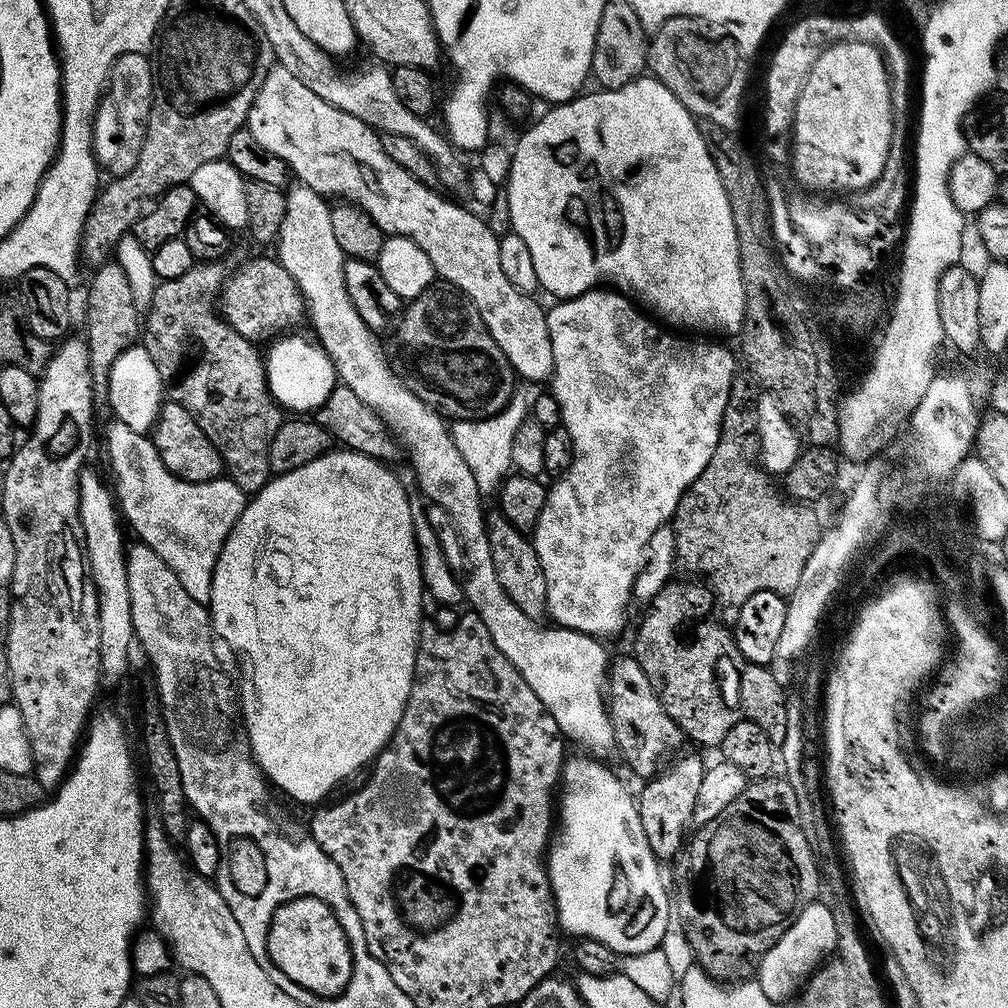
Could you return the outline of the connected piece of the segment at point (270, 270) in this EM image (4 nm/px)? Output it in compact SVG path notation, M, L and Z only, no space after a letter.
M279 259L252 260L244 264L236 273L225 279L224 287L218 297L218 312L223 316L225 322L238 334L242 334L247 340L253 342L268 342L277 334L287 333L295 324L305 323L306 301L300 287L294 282L294 278L281 266Z

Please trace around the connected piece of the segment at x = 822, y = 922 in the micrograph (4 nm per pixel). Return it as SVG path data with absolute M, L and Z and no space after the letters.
M827 903L807 904L778 938L778 942L774 942L772 949L762 958L758 969L758 983L762 994L777 1002L783 1002L787 996L795 997L808 977L835 952L834 914L830 914Z

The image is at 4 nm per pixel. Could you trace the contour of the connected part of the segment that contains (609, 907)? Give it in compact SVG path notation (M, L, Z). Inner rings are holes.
M592 760L564 761L562 787L558 792L558 823L546 853L546 867L556 906L555 919L572 938L597 940L621 957L661 947L670 897L660 877L661 865L643 833L633 793L628 793L618 777Z

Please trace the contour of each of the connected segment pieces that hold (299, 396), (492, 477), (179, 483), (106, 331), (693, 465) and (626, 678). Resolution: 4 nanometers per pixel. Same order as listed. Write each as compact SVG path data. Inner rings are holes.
M296 334L281 335L267 345L268 389L272 391L281 409L292 414L312 414L324 405L326 398L330 398L330 394L336 389L338 383L336 365L332 363L323 344L315 339L312 341L304 336L292 335Z
M513 395L512 400L501 412L488 416L484 420L458 420L453 419L450 424L454 446L466 458L466 466L470 466L470 474L474 474L474 482L478 482L481 490L495 489L503 484L504 477L513 471L510 449L514 443L514 432L522 422L529 419L529 397Z
M113 419L111 423L104 432L104 448L112 471L114 500L127 527L129 524L140 535L139 543L150 546L178 574L178 582L182 582L194 602L207 605L218 554L222 554L222 546L242 514L246 493L230 478L210 482L180 480L166 470L158 450L145 433L130 430L121 420Z
M105 262L95 269L92 281L88 284L88 353L92 367L92 383L97 389L104 390L112 375L116 359L125 350L137 343L142 332L142 316L136 312L133 291L122 266L115 262Z
M593 290L583 292L581 296L561 299L553 308L549 307L547 313L550 342L554 350L554 370L550 381L550 392L560 404L562 427L569 432L572 439L573 460L568 471L553 483L556 485L548 488L546 506L542 506L542 518L538 518L536 531L530 536L532 545L536 547L538 562L542 562L542 574L546 578L548 591L546 616L547 619L552 619L549 621L553 625L562 628L585 632L597 638L616 636L623 630L624 623L628 620L628 603L633 603L636 575L640 573L645 563L646 549L653 543L660 529L675 517L684 493L691 488L698 474L706 470L706 462L710 462L710 454L714 454L718 446L720 423L724 417L726 402L730 398L732 381L738 376L737 357L734 352L734 357L732 357L731 350L723 348L720 344L695 344L692 340L683 340L680 337L683 335L665 330L655 319L645 315L627 295L616 290Z
M635 655L620 656L611 661L606 685L608 717L612 719L612 729L616 739L615 747L620 748L628 768L636 776L655 776L662 762L660 759L671 748L682 741L680 728L664 712L662 702L654 694L642 666L638 666Z

